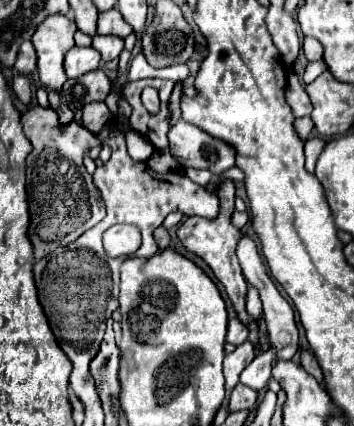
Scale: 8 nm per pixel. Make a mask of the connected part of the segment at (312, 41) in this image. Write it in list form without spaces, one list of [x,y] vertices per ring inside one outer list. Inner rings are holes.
[[[304,38],[302,42],[302,50],[306,54],[308,60],[320,60],[322,58],[322,44],[316,38]]]

